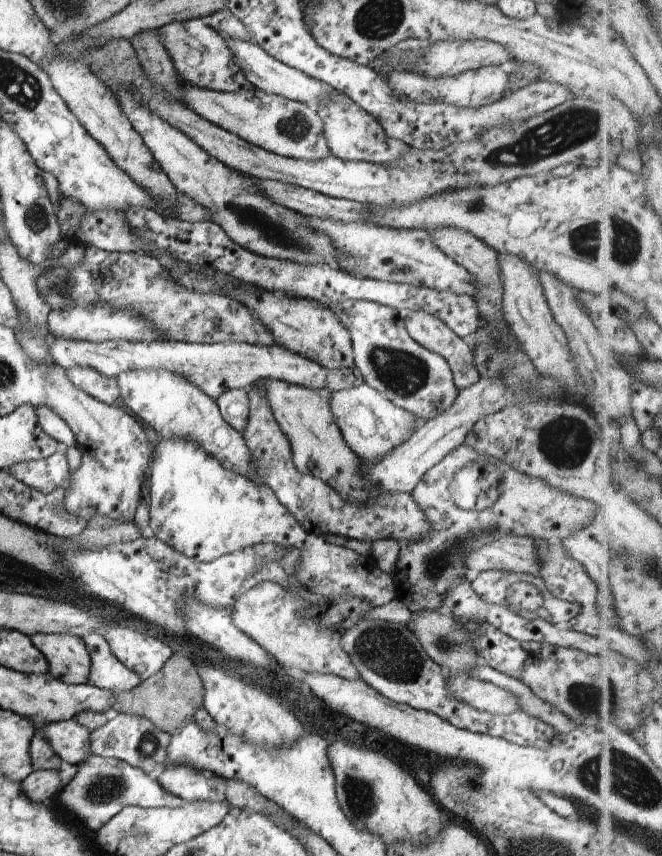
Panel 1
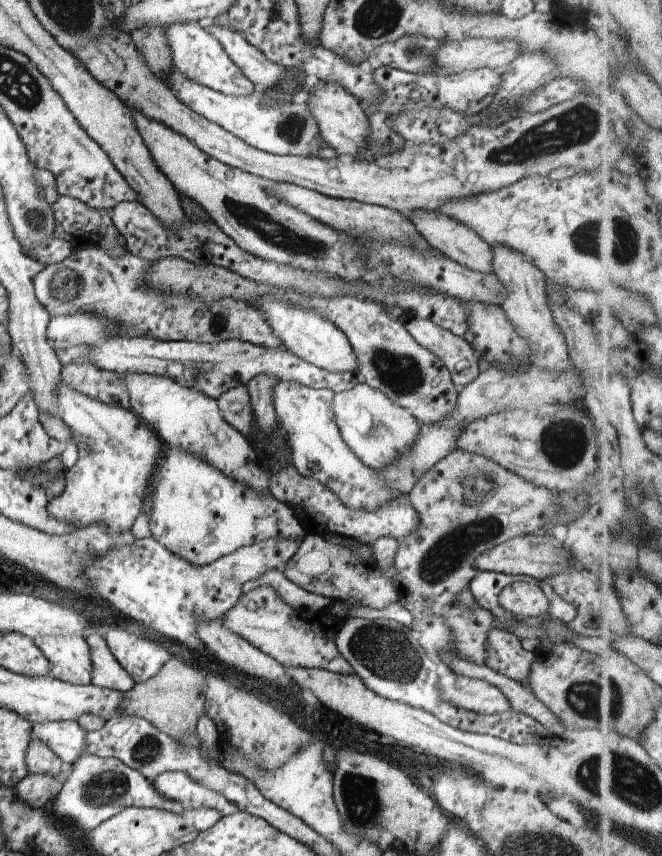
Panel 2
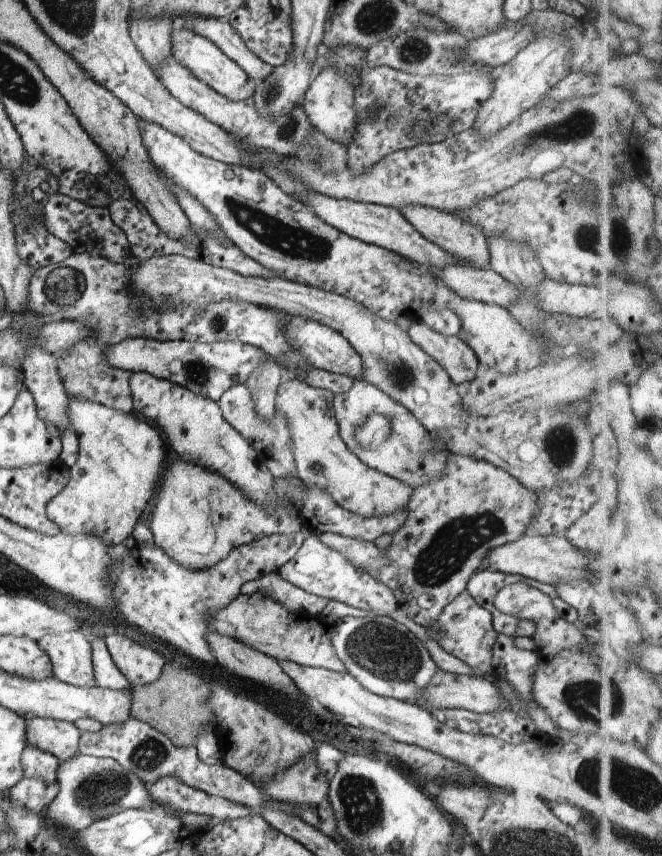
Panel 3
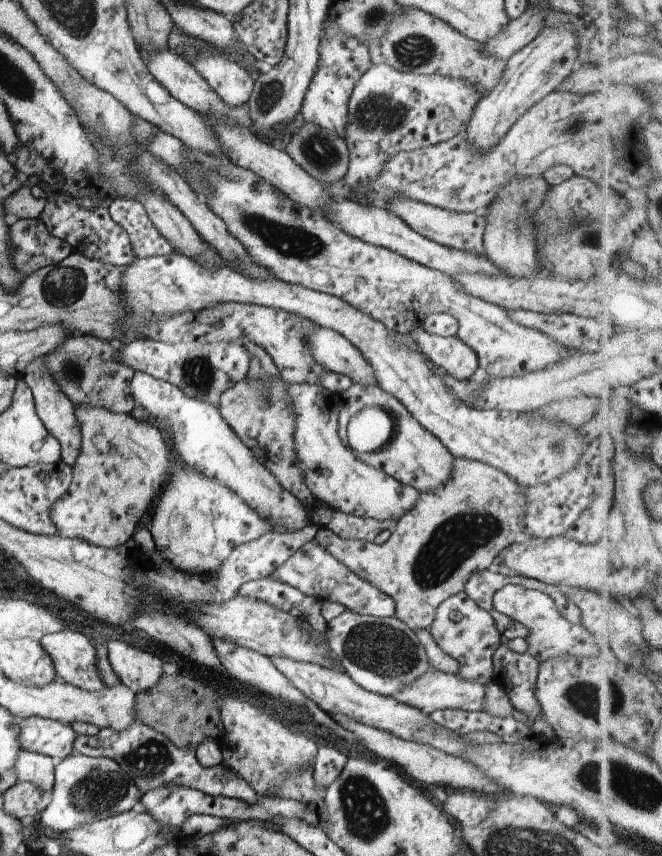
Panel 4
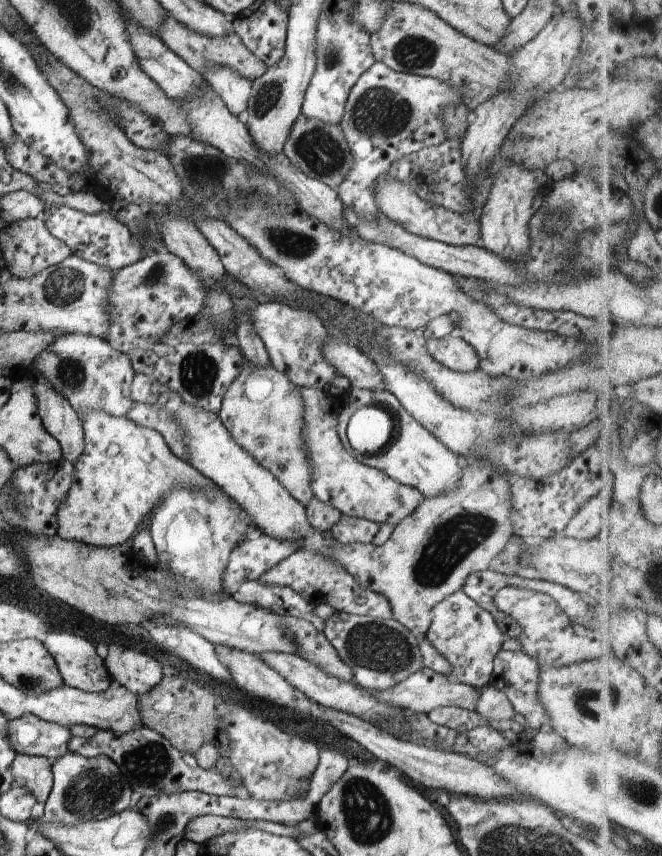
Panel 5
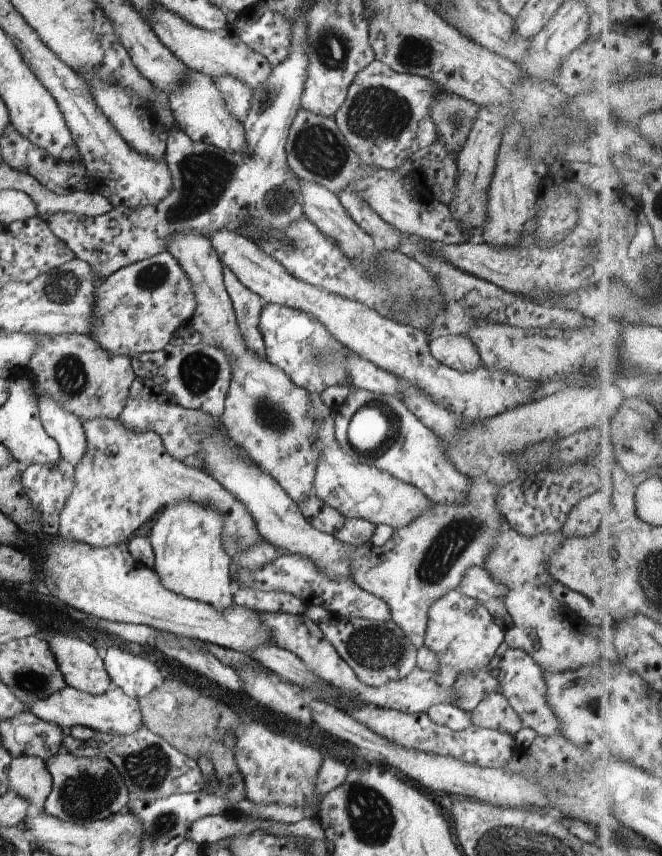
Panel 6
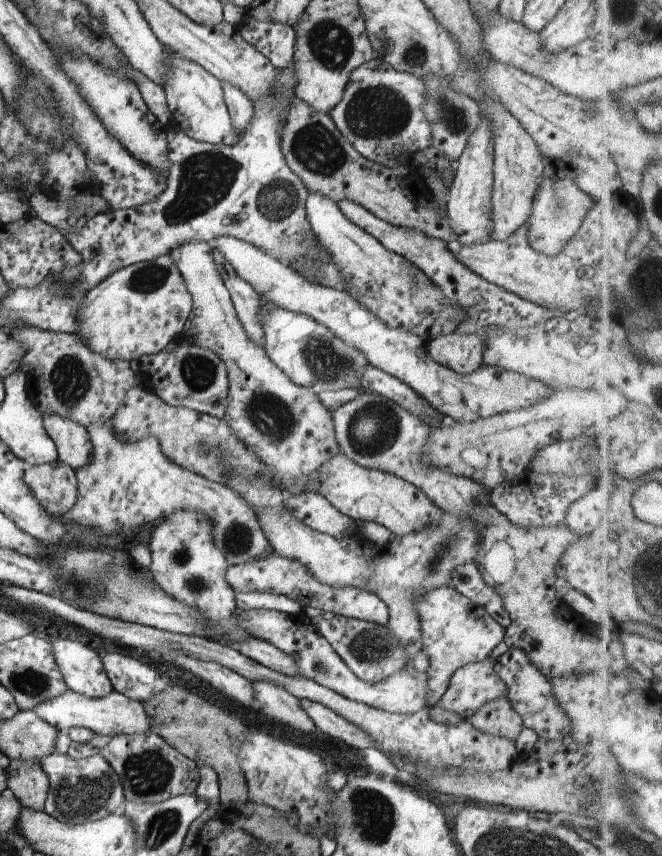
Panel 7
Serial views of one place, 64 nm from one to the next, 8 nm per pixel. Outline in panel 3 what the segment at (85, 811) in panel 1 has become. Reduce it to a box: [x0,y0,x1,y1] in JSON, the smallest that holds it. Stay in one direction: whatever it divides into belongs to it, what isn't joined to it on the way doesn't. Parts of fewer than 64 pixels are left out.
[43,754,157,831]

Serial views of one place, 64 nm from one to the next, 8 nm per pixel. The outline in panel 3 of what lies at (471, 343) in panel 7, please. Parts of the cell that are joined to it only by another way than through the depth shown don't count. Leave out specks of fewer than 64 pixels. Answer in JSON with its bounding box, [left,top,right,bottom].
[405,317,477,385]

